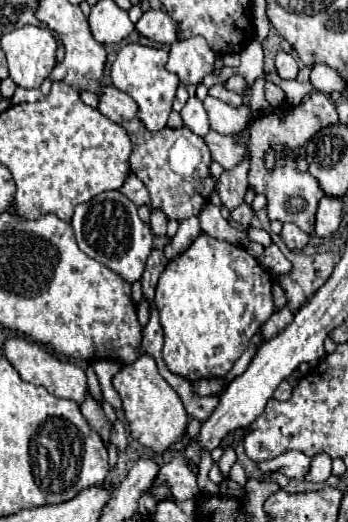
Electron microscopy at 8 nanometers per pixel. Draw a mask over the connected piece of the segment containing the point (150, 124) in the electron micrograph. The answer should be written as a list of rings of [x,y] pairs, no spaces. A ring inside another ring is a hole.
[[[128,43],[118,51],[116,61],[112,63],[112,69],[110,69],[112,85],[116,89],[128,93],[136,101],[138,119],[144,123],[144,127],[148,131],[160,131],[166,127],[168,115],[172,111],[172,99],[174,99],[176,87],[180,83],[174,73],[166,71],[166,67],[164,67],[166,61],[168,61],[168,51],[164,51],[164,49]]]

